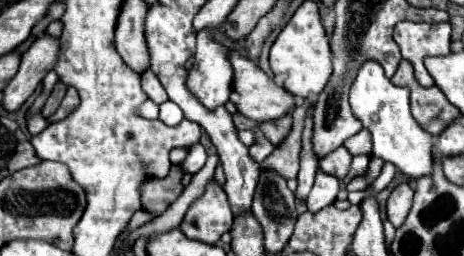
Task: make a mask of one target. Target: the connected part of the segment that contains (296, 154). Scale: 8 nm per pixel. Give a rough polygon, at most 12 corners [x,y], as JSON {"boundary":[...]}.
{"boundary":[[306,99],[292,111],[290,135],[262,163],[286,179],[296,177],[302,151]]}

